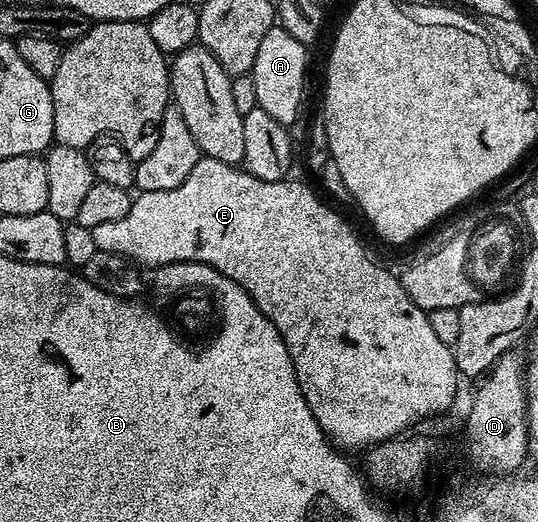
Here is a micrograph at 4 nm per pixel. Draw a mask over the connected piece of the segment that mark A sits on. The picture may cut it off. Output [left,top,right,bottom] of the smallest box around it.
[252,25,308,125]

